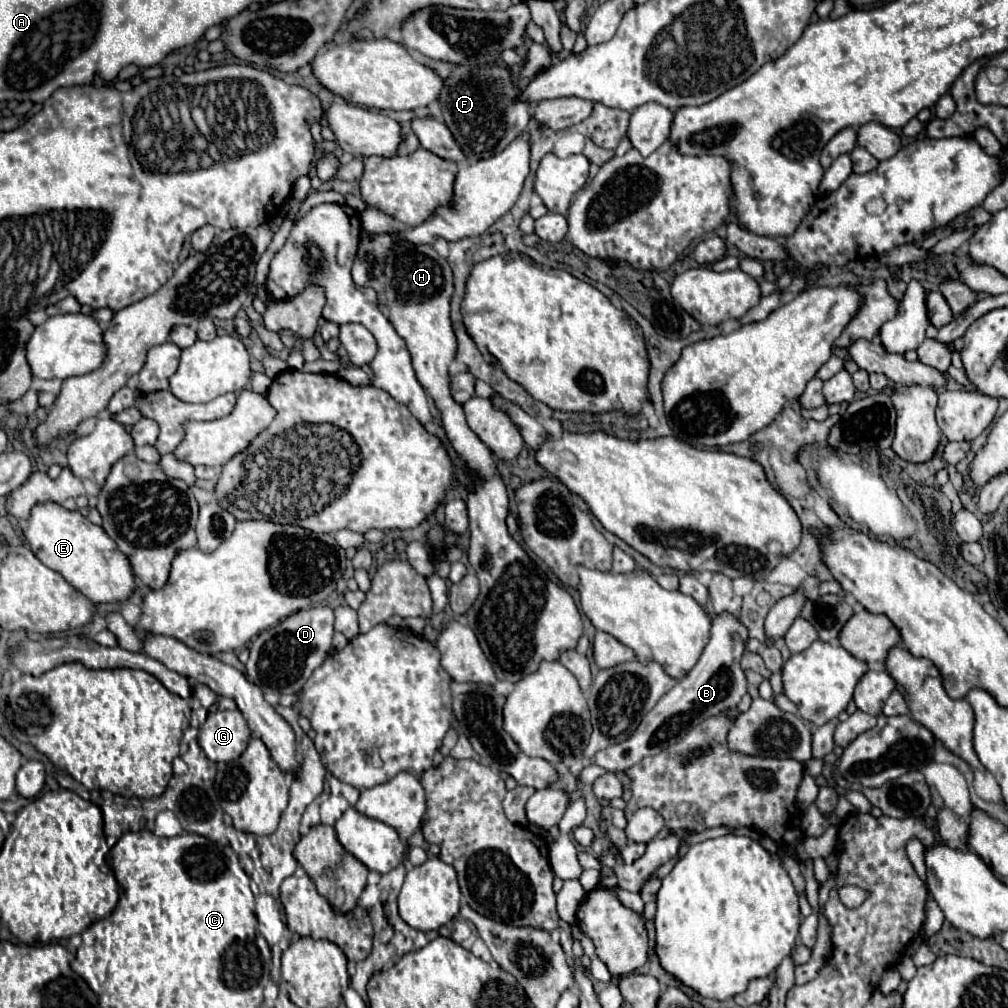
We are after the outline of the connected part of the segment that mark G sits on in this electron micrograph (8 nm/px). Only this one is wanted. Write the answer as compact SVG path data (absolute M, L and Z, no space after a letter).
M238 709L210 711L200 727L198 743L210 761L234 761L250 741L250 729Z

